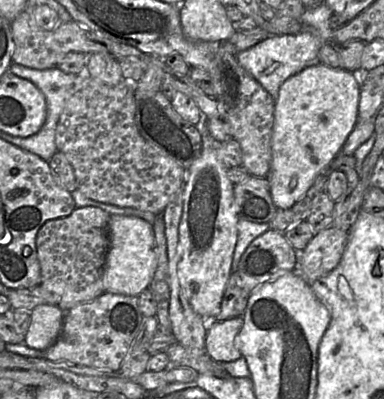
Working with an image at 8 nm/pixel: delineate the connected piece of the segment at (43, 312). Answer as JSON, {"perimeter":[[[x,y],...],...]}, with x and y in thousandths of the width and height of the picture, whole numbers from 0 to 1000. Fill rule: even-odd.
{"perimeter":[[[102,764],[78,779],[81,807],[63,845],[73,870],[117,880],[156,840],[169,782],[143,764]]]}

